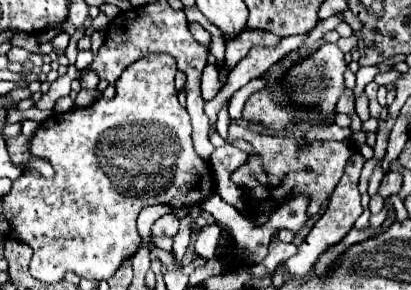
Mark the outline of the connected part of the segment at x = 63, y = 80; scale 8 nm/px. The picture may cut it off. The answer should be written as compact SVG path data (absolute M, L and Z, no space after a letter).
M68 67L64 75L60 75L52 85L50 85L50 91L46 95L42 95L42 99L36 103L38 109L52 109L54 103L60 99L60 97L66 97L70 95L70 83L72 79L78 79L80 73L76 71L76 67Z

